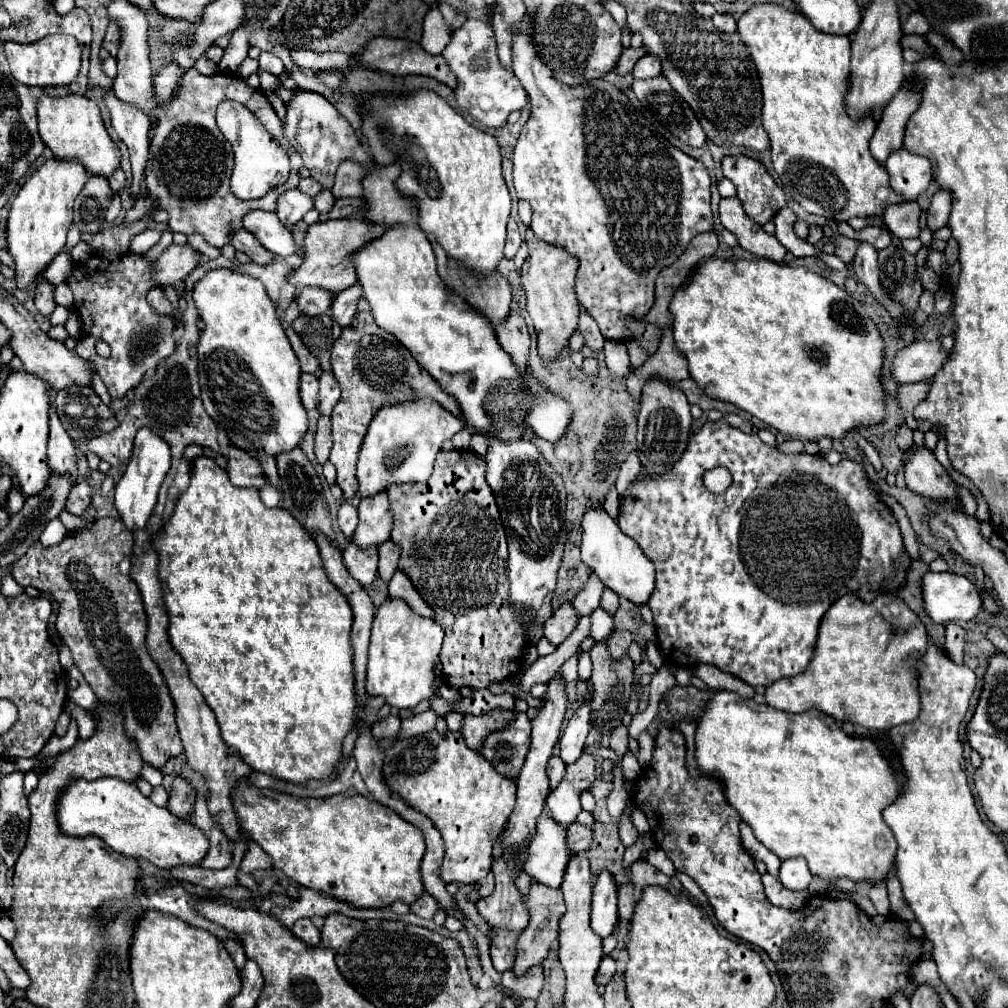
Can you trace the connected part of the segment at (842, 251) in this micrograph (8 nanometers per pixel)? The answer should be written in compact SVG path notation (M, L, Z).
M841 235L835 239L835 255L839 259L843 259L845 263L853 261L857 247L859 247L859 241L855 241L855 239L847 239L847 237L841 237Z

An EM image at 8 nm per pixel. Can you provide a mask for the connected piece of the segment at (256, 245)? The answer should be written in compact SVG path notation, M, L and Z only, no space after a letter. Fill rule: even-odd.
M239 229L233 233L231 237L231 245L243 253L247 253L251 257L251 261L255 261L257 265L269 265L275 255L271 255L267 249L263 249L263 245L245 229Z

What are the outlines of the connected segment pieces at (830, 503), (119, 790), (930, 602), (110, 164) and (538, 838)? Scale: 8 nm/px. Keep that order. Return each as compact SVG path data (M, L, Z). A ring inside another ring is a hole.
M725 419L707 421L699 433L691 435L683 457L675 463L675 467L671 471L667 471L663 475L641 473L639 481L631 483L625 499L621 501L617 523L619 523L621 531L625 535L629 535L655 565L657 585L655 585L653 597L649 599L649 609L655 619L657 645L663 653L665 663L673 665L673 667L683 667L683 663L685 665L695 665L695 663L715 665L721 671L739 677L741 681L749 681L749 685L753 685L753 687L757 687L757 685L767 687L781 677L793 677L795 673L801 673L809 665L813 651L815 651L819 623L821 623L825 611L829 609L829 605L833 605L839 597L843 597L847 593L855 593L861 601L873 601L879 593L885 593L885 591L897 593L897 589L903 587L909 565L911 565L911 559L903 545L903 537L901 537L897 519L887 509L887 505L877 499L875 489L873 489L865 469L857 461L843 459L839 465L829 465L823 457L817 457L817 455L807 455L807 453L785 455L785 453L777 451L775 447L765 445L757 435L747 435L747 433L739 431L737 427L727 425ZM719 465L723 465L731 471L733 483L725 493L715 495L705 489L703 475L705 475L705 471L719 467Z
M115 777L73 781L57 803L57 819L65 835L97 835L117 853L135 859L147 859L155 867L167 871L177 865L201 865L201 859L209 849L207 837L191 821L183 821L167 809L157 807L149 797L141 795L137 785Z
M927 573L923 577L925 611L935 623L971 621L981 609L977 587L963 575Z
M67 95L67 97L39 97L37 105L39 119L39 135L43 143L53 151L57 159L77 159L81 161L89 173L109 177L119 167L119 149L109 137L99 105L83 95Z
M543 813L539 817L533 843L529 845L527 853L521 853L521 859L525 859L525 873L547 887L559 889L571 857L573 853L567 847L567 827Z

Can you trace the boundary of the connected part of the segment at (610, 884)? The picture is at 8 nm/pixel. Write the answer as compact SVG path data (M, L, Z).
M599 873L593 887L593 909L591 909L591 929L607 937L613 933L617 923L617 883L611 873Z

